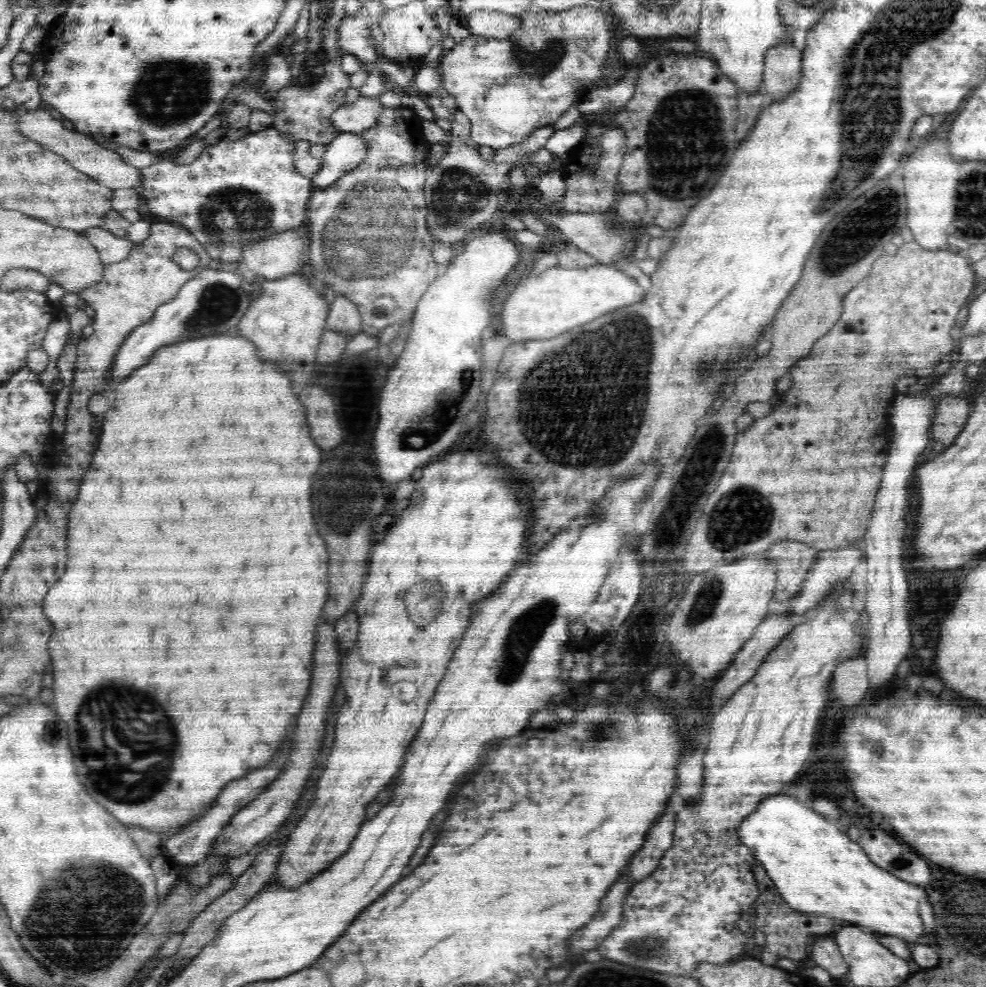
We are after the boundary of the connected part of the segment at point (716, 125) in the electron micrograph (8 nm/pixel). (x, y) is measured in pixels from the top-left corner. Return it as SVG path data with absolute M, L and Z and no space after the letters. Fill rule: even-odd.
M695 52L692 54L684 53L673 53L668 56L656 56L650 61L647 61L641 68L641 74L638 82L636 82L636 90L632 94L631 100L618 112L614 117L612 124L619 126L625 134L625 150L624 160L621 164L619 174L617 177L618 188L621 193L638 193L646 199L647 209L646 214L641 218L639 225L654 224L661 226L668 232L675 231L679 226L686 220L690 209L696 206L702 198L706 198L714 185L718 183L718 180L722 177L725 172L728 162L732 160L734 150L737 146L737 138L735 137L735 128L738 122L738 106L737 96L739 89L735 82L730 81L716 65L716 61L712 60L709 56L702 55L701 53Z

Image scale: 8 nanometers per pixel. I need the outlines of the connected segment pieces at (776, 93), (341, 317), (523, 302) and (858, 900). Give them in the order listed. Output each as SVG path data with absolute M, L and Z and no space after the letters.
M794 42L774 46L765 53L762 90L769 99L780 101L798 88L802 60L803 52L794 46Z
M336 294L334 302L329 305L327 317L326 330L335 330L347 336L348 340L362 332L358 307L343 294Z
M596 264L590 268L552 266L542 274L524 276L520 282L512 284L506 300L500 307L501 329L504 336L516 343L524 340L548 340L562 334L562 332L568 332L576 326L592 322L594 318L604 316L616 308L621 309L626 304L640 302L644 298L644 290L642 286L638 285L636 279L610 265Z
M772 796L761 804L754 814L750 814L750 818L742 820L742 826L738 826L738 843L752 849L755 862L766 869L776 885L776 891L792 909L808 914L824 914L832 918L840 916L842 920L856 922L874 932L898 936L908 942L930 946L936 944L938 938L934 932L934 908L922 886L902 882L890 872L874 866L870 858L866 858L866 851L862 850L862 846L852 842L848 834L838 830L838 826L830 824L824 816L806 808L796 798Z

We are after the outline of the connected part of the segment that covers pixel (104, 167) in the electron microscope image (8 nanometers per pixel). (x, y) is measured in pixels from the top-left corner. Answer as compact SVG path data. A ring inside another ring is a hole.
M41 106L40 110L26 112L24 116L18 115L17 128L30 140L41 144L48 150L62 155L74 168L88 174L99 184L110 189L135 189L143 188L141 169L128 164L116 151L106 149L87 135L64 128L62 120L56 120L50 114L49 108Z

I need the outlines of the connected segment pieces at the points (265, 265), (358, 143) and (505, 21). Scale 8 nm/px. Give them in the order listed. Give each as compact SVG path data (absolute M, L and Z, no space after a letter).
M306 226L252 240L242 248L242 262L259 280L278 280L300 272L306 260L307 242Z
M339 133L334 140L325 145L322 166L314 174L314 188L324 189L337 182L345 172L354 170L367 153L367 146L361 138L361 133Z
M473 10L464 20L475 36L496 40L508 40L519 29L518 17L498 11Z

